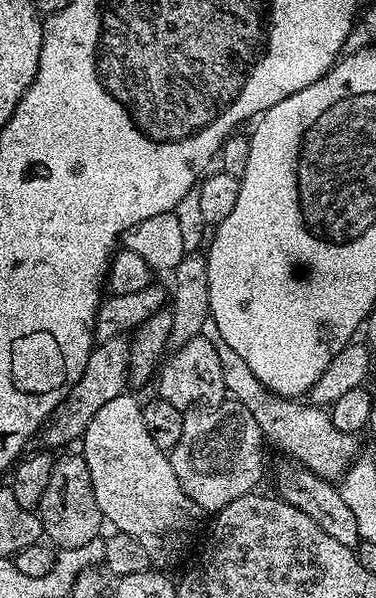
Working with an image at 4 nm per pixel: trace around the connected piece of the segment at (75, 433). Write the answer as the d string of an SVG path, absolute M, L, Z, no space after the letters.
M123 336L96 343L92 347L89 362L85 362L81 378L75 383L73 390L69 390L67 397L56 406L53 419L46 425L48 449L56 450L55 448L61 447L62 444L71 444L74 440L76 443L89 426L89 422L93 422L93 414L97 414L97 410L101 410L105 402L113 402L113 398L124 395L126 388L123 387L128 387L129 384L129 358L128 341Z

